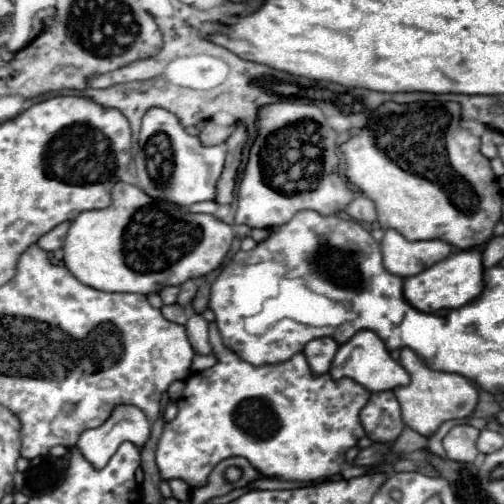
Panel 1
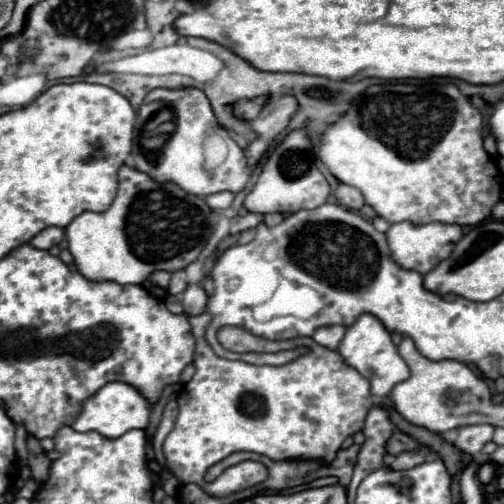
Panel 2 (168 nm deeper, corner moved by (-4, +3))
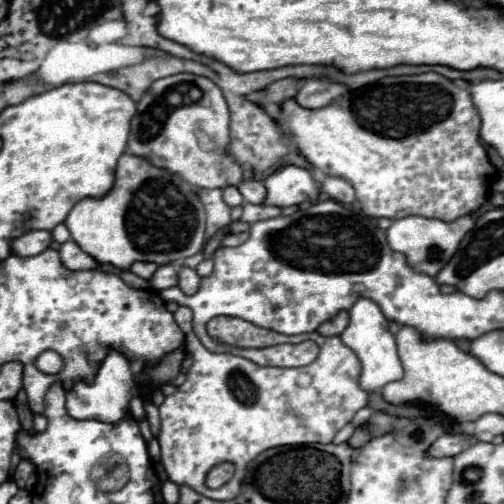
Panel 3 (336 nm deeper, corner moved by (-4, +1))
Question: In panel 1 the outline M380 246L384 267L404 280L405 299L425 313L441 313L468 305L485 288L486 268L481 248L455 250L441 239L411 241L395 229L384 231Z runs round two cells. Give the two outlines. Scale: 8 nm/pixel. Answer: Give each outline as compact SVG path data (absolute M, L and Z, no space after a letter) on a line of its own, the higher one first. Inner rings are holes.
M395 229L384 231L380 246L384 267L403 280L426 271L455 251L441 239L411 241Z
M481 248L455 250L445 259L435 263L413 277L404 280L405 299L425 313L441 313L458 309L476 301L485 288L483 253Z

